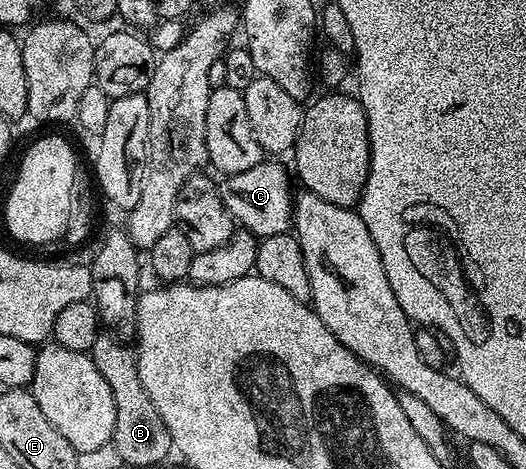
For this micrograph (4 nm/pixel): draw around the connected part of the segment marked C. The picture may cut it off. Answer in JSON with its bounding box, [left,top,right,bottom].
[218,162,295,238]

